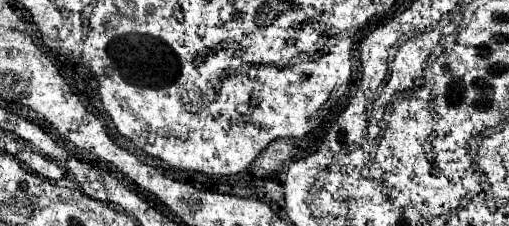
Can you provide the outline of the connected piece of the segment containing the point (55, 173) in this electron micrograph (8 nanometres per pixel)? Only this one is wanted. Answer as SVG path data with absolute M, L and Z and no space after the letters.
M19 146L19 156L21 160L29 160L29 166L35 168L41 176L45 178L51 178L51 180L59 180L63 178L63 170L59 168L59 164L51 158L45 158L45 156L39 156L37 152L29 152L29 148L25 148L25 154L23 154L23 148Z

